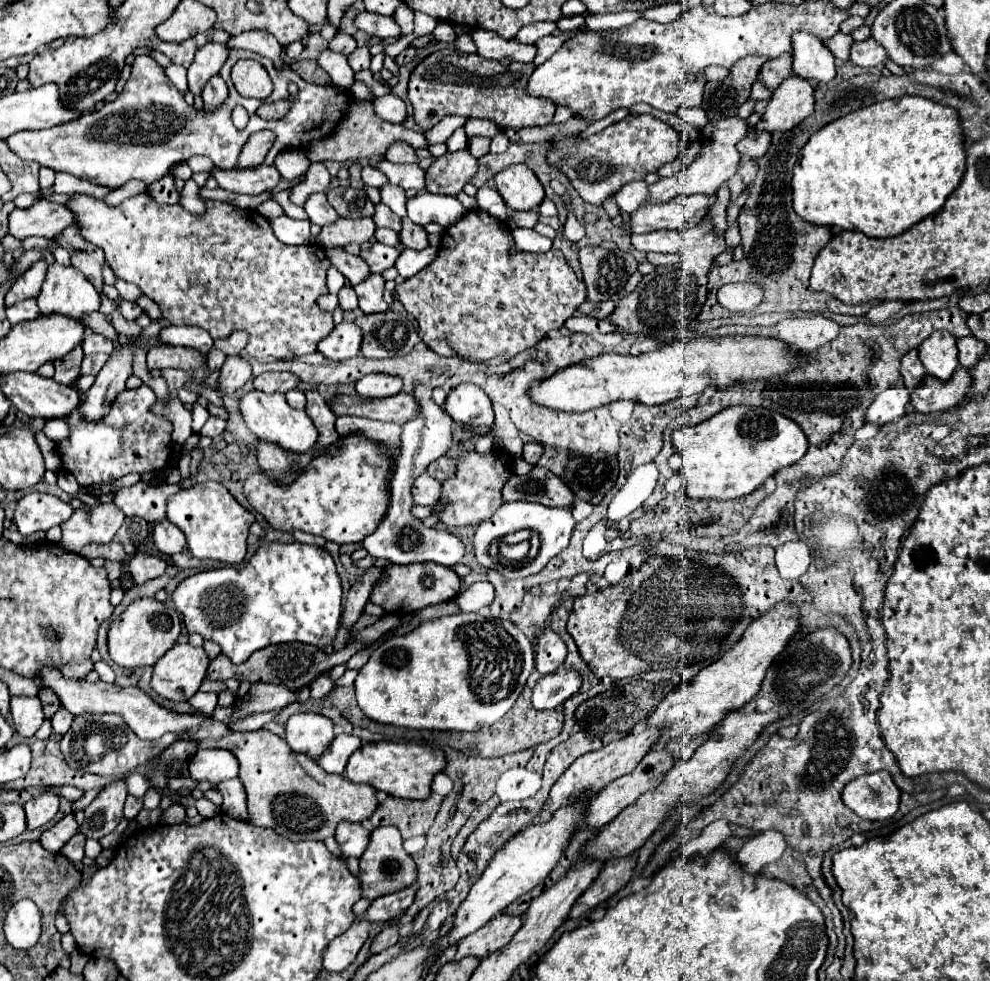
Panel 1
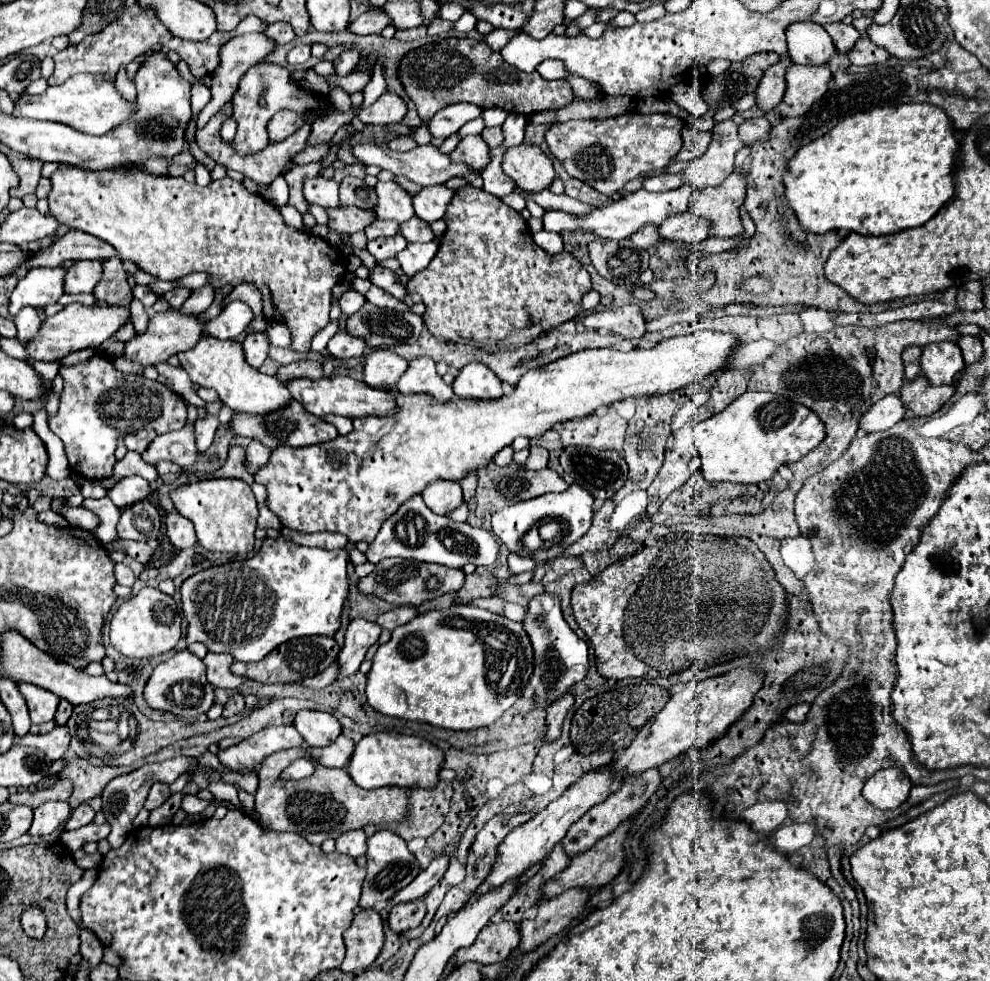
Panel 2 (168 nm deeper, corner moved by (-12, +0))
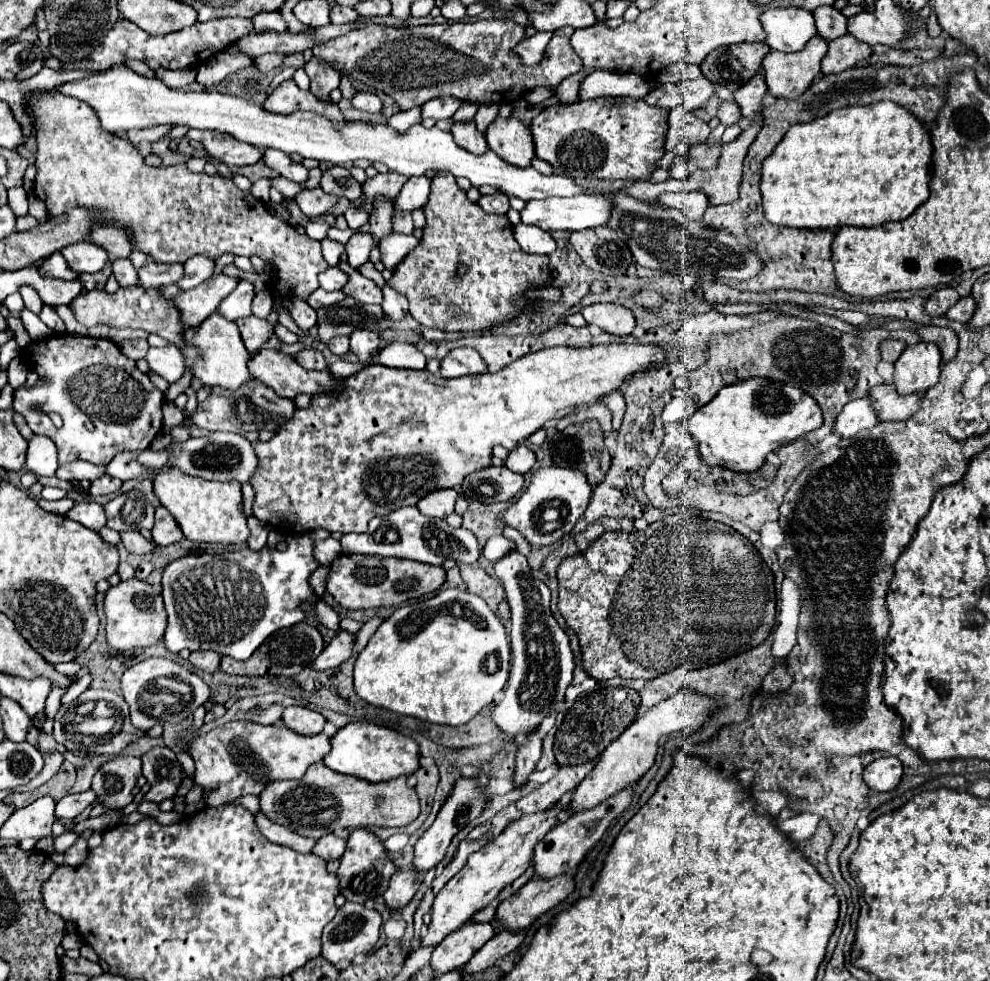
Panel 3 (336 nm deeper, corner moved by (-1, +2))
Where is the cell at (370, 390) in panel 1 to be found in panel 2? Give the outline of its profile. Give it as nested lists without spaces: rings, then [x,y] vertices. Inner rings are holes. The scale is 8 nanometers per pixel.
[[[378,347],[364,357],[364,383],[370,387],[394,387],[402,371],[406,371],[406,361],[390,349]]]

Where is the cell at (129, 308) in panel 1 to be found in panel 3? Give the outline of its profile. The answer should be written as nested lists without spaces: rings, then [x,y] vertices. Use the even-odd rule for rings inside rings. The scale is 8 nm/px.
[[[117,259],[113,261],[113,275],[121,287],[135,287],[139,283],[137,271],[127,259]]]

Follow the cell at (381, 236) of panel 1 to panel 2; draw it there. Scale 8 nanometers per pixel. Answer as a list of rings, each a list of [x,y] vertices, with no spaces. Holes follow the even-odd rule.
[[[374,221],[370,223],[366,229],[366,237],[374,239],[374,237],[384,237],[384,235],[396,235],[398,233],[398,223],[394,221]]]

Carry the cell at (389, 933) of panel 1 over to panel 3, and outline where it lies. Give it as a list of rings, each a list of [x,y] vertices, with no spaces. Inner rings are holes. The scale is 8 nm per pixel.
[[[399,869],[399,873],[395,873],[395,875],[391,877],[389,889],[387,889],[385,895],[383,895],[385,905],[387,905],[391,911],[403,909],[405,905],[409,905],[409,901],[411,901],[413,895],[417,893],[421,881],[423,881],[423,873],[417,873],[417,871],[413,871],[413,869]]]

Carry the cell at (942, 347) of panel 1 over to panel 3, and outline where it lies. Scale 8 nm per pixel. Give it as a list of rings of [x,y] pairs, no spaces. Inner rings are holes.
[[[921,341],[907,347],[895,363],[897,393],[925,393],[939,381],[941,353],[937,345]]]

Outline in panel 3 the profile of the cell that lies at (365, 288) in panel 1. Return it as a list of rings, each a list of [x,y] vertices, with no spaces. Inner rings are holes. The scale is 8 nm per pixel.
[[[339,263],[337,265],[343,273],[347,273],[347,277],[349,277],[349,281],[345,283],[345,287],[343,287],[343,293],[347,295],[347,297],[353,297],[353,299],[357,299],[357,301],[361,301],[361,303],[381,303],[381,289],[373,283],[373,281],[369,281],[369,279],[365,279],[357,269],[353,269],[353,267],[349,267],[349,263]]]

